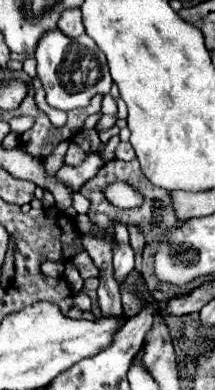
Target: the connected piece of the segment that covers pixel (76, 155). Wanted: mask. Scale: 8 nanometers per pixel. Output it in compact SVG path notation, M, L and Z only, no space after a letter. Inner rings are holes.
M72 143L72 145L70 145L70 149L68 149L66 157L64 157L66 165L72 165L72 167L80 165L84 159L86 159L86 153L84 153L84 151L82 151L82 149L80 149L76 143Z

